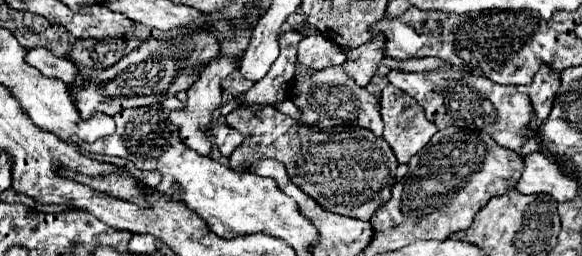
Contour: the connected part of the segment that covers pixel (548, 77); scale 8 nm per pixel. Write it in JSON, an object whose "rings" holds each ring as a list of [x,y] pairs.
{"rings":[[[541,66],[539,74],[535,74],[529,86],[519,86],[519,90],[529,96],[533,106],[533,120],[529,122],[529,130],[537,130],[539,124],[549,116],[549,110],[553,106],[553,96],[557,92],[557,82],[559,74],[549,70],[547,66]]]}

